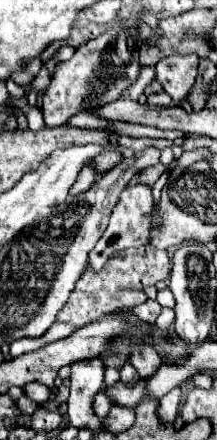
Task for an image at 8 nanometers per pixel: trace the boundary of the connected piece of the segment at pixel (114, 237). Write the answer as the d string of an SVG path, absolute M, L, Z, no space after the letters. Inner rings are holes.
M134 184L134 186L126 186L118 204L114 206L110 224L106 228L106 232L102 234L102 238L98 240L98 244L92 248L90 252L90 266L94 270L100 270L106 260L116 252L116 250L126 250L132 246L144 246L146 238L148 238L148 220L146 214L152 210L154 200L152 200L152 186L150 184Z

